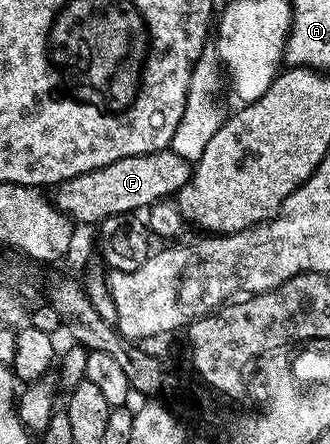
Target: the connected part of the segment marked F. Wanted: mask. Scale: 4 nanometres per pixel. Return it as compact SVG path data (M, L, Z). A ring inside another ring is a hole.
M169 150L129 156L57 185L55 192L58 193L53 193L52 203L79 225L98 226L109 216L134 214L139 211L137 208L146 210L152 204L173 197L190 181L191 175L191 161Z

